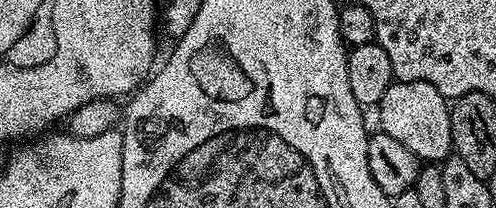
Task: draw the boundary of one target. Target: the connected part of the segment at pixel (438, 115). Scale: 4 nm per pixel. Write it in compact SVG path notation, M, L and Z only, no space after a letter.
M394 80L383 92L383 100L375 107L381 121L380 133L399 140L417 159L425 164L440 164L453 154L451 140L450 103L435 88L426 82L399 82Z

